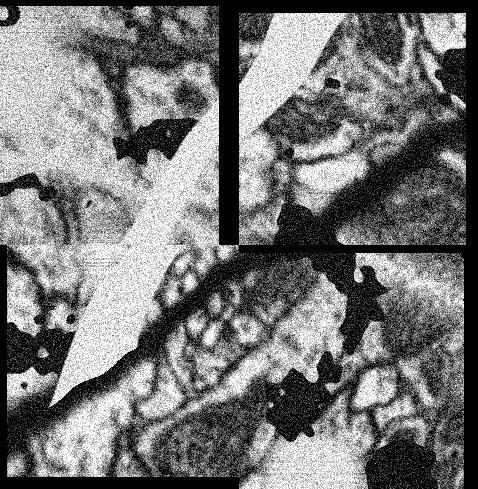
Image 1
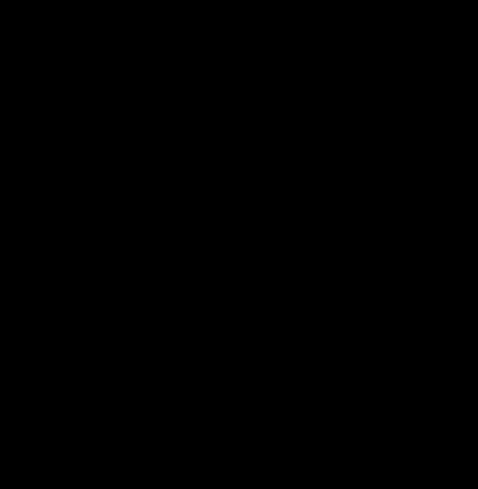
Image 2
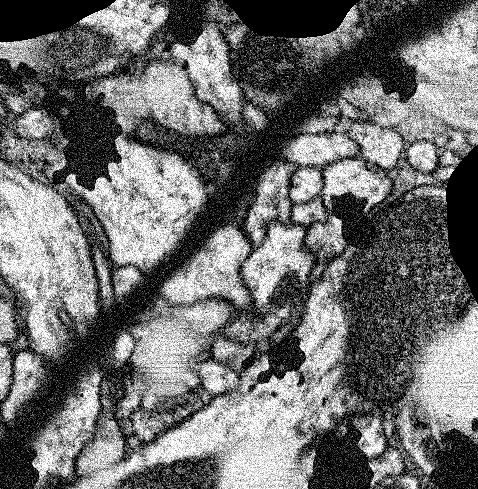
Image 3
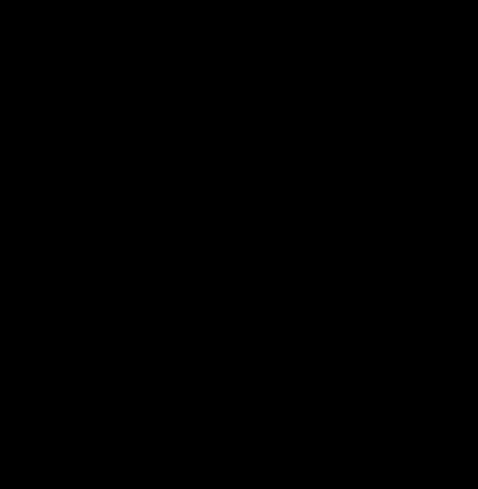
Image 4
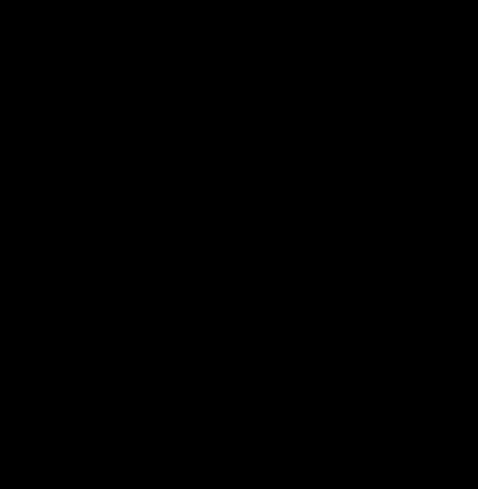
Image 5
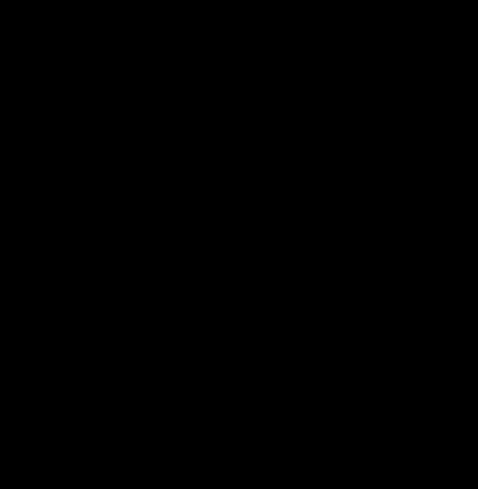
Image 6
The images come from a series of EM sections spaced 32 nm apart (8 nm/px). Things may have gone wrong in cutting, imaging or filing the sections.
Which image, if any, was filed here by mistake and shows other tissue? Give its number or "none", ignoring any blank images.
none

